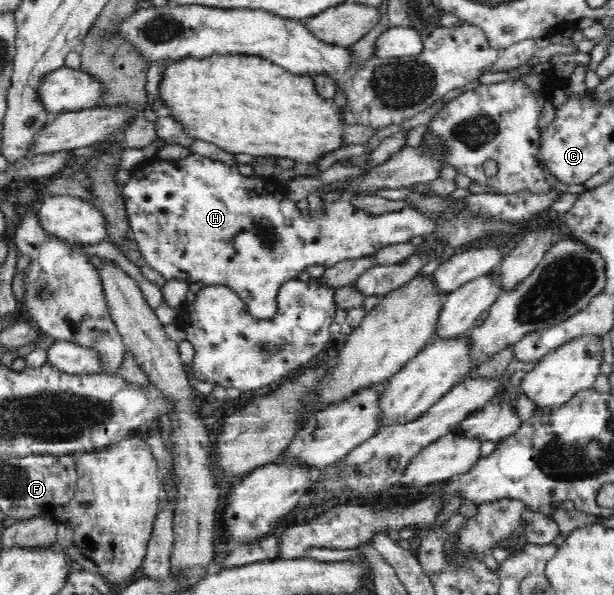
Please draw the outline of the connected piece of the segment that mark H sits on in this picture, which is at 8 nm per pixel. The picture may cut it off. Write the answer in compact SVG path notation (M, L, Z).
M197 154L186 155L184 159L148 159L148 164L140 163L131 171L131 178L123 184L123 199L126 205L126 214L128 215L128 223L132 232L132 238L138 244L138 250L141 251L145 262L153 270L157 270L166 281L171 279L187 280L191 286L193 283L199 282L202 286L209 285L225 285L237 291L241 295L241 299L245 301L247 310L258 319L267 320L276 313L276 296L279 286L285 281L297 279L297 276L309 268L309 266L322 266L331 268L342 260L349 260L354 258L361 258L377 253L379 250L388 247L389 245L409 243L411 238L415 236L429 235L436 228L436 224L427 217L419 215L411 208L401 208L395 212L383 212L383 214L370 214L357 206L350 204L350 200L340 199L333 201L325 206L323 212L319 214L311 214L309 208L305 210L297 209L297 202L289 200L287 194L283 194L282 202L279 202L279 194L281 188L269 188L267 186L266 177L251 175L243 176L241 172L237 171L237 167L222 163L221 160L209 159L209 156L202 156Z

